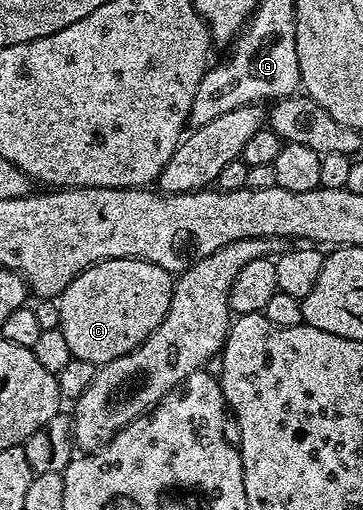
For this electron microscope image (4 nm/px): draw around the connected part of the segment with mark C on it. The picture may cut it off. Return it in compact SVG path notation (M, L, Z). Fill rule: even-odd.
M120 258L93 264L63 290L58 300L61 330L68 342L71 357L101 366L140 347L154 333L156 326L160 326L160 322L166 319L173 293L174 280L171 273L147 260Z

